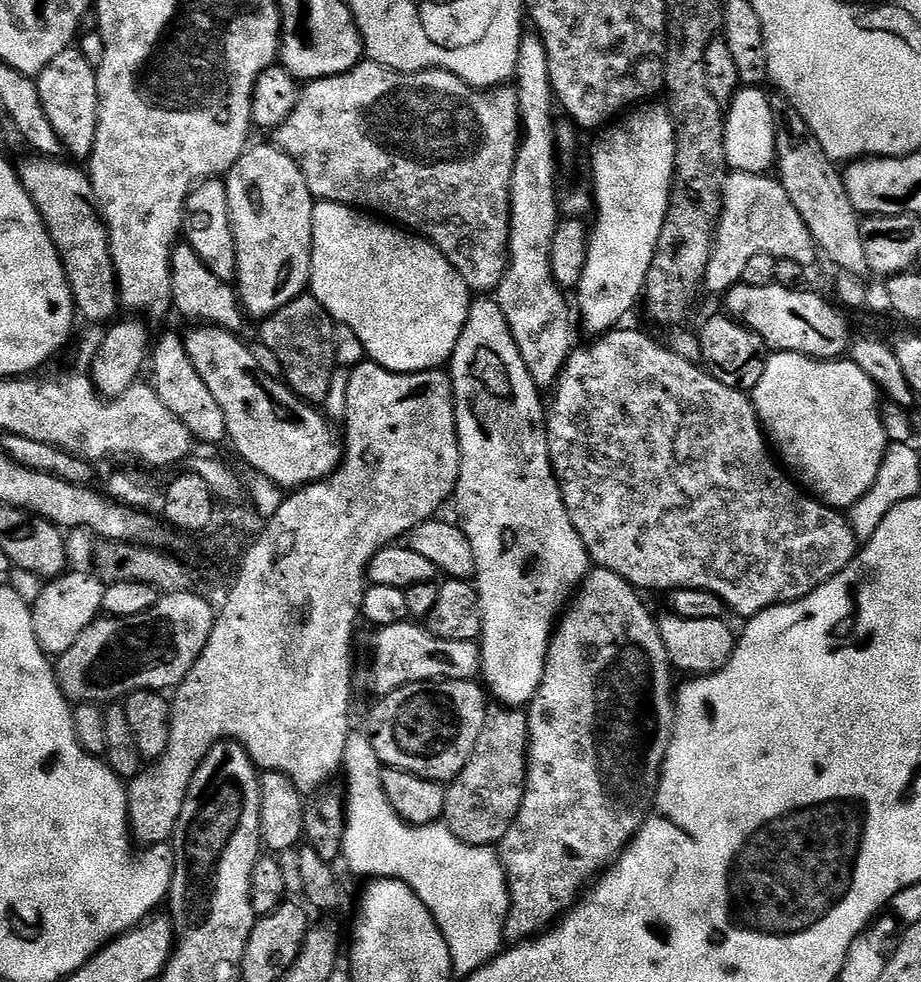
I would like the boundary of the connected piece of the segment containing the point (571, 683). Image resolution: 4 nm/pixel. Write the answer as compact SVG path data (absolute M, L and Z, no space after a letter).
M593 567L588 575L584 577L584 581L575 596L572 597L570 603L567 605L566 611L559 617L558 623L552 633L552 640L548 643L548 657L546 658L546 666L542 674L542 682L536 691L536 697L533 698L531 704L527 705L526 712L528 717L528 781L524 787L524 797L522 798L522 806L518 810L518 814L513 818L512 823L508 825L504 836L500 839L498 851L500 860L504 864L504 873L508 875L508 893L510 894L510 906L508 907L508 917L504 923L504 935L509 941L523 942L525 940L533 939L540 935L541 932L547 932L549 928L553 927L563 917L564 913L580 899L582 893L611 865L628 844L638 834L640 827L644 825L644 820L647 818L649 812L652 811L653 803L656 799L656 791L660 785L660 772L664 769L664 759L666 758L666 750L670 746L670 738L674 730L674 722L676 721L676 692L674 691L674 684L672 688L672 676L674 677L674 669L672 667L672 660L666 654L666 642L662 642L662 634L660 633L660 626L657 617L651 616L648 613L648 608L644 605L645 597L641 595L637 589L633 588L631 584L627 584L625 580L618 574L614 574L614 570L606 570L605 568Z

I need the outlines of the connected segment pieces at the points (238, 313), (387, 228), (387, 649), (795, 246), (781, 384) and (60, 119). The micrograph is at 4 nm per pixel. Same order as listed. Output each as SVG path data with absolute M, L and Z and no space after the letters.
M187 242L177 243L172 250L172 302L177 313L180 311L186 319L192 320L188 322L243 333L246 313L237 289L229 281L218 278L218 274L214 274L198 254L194 254Z
M329 200L313 203L312 206L312 279L310 295L318 298L322 306L330 313L337 325L349 328L360 339L364 352L373 364L380 364L391 372L430 372L440 370L452 359L454 346L458 346L458 338L468 321L468 311L473 302L468 283L458 274L451 262L423 236L417 236L400 226L393 226L372 214L348 207L347 204L335 204Z
M420 622L386 626L375 634L376 665L372 668L372 684L377 697L389 696L402 686L423 680L476 680L481 675L480 646L475 640L438 638Z
M735 170L727 173L722 193L722 207L720 215L714 225L714 239L712 242L712 257L708 260L703 287L712 292L727 293L729 288L740 283L742 270L746 270L750 258L754 254L770 254L777 260L793 260L805 266L811 266L818 257L818 249L812 232L802 222L802 214L794 210L794 202L786 194L786 190L780 184L779 179L768 174L750 174Z
M773 351L766 362L766 370L762 370L762 378L758 378L758 386L750 395L756 416L783 467L817 500L832 508L848 510L874 486L874 478L878 478L884 452L890 443L880 408L882 396L876 383L851 359L815 360L813 356Z
M69 50L58 54L54 62L47 64L39 76L35 77L38 94L42 98L42 110L54 126L54 134L64 143L64 151L70 157L87 161L94 150L100 117L100 99L96 85L96 69L86 62L79 50Z

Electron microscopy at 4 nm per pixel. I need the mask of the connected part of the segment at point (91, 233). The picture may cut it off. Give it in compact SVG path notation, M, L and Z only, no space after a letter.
M28 154L18 164L20 181L26 194L30 194L34 206L42 214L50 238L58 250L77 313L83 319L85 316L92 324L107 325L117 319L116 311L121 311L122 308L108 227L87 171L80 169L79 172L78 169L63 164L64 162L60 158Z

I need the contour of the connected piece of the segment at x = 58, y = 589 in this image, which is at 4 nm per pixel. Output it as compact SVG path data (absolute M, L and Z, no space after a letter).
M65 571L63 576L47 581L41 587L38 598L30 604L38 646L52 658L58 658L66 650L70 650L70 646L74 646L74 642L82 638L82 630L86 630L86 626L93 624L104 612L104 581L91 571L72 571Z

